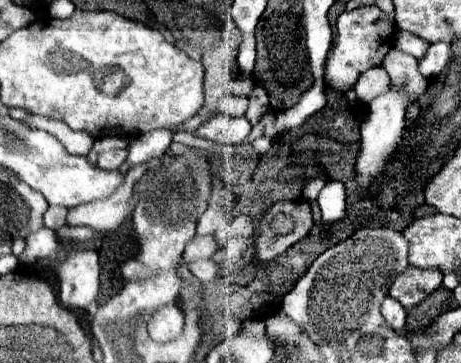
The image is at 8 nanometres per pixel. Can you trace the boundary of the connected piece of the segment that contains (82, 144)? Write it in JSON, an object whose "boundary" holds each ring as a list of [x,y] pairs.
{"boundary":[[[31,116],[29,120],[25,120],[27,124],[33,124],[33,128],[41,128],[53,136],[57,136],[65,148],[73,154],[81,154],[81,156],[87,156],[93,142],[95,142],[95,136],[91,136],[89,132],[75,132],[71,130],[67,124],[63,122],[57,122],[53,118],[45,118],[45,116]]]}

